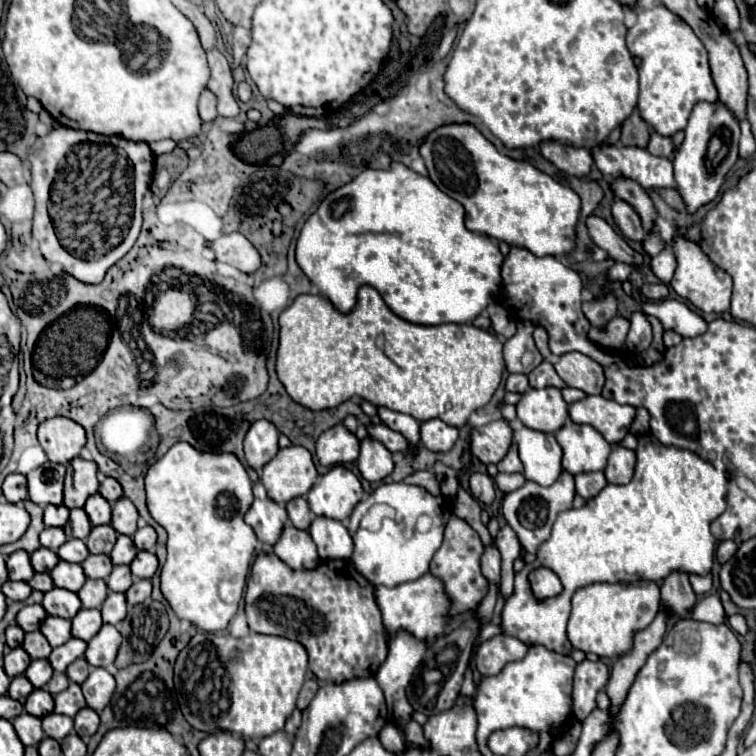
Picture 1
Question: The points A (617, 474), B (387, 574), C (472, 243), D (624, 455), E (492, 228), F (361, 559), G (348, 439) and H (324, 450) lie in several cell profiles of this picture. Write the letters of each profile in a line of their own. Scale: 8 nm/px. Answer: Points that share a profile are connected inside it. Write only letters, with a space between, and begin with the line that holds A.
A D
B F
C
E
G H

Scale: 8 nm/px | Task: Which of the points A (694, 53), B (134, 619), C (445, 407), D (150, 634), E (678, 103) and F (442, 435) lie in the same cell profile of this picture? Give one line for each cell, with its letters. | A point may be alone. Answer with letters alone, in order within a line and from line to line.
A E
B D
C
F

